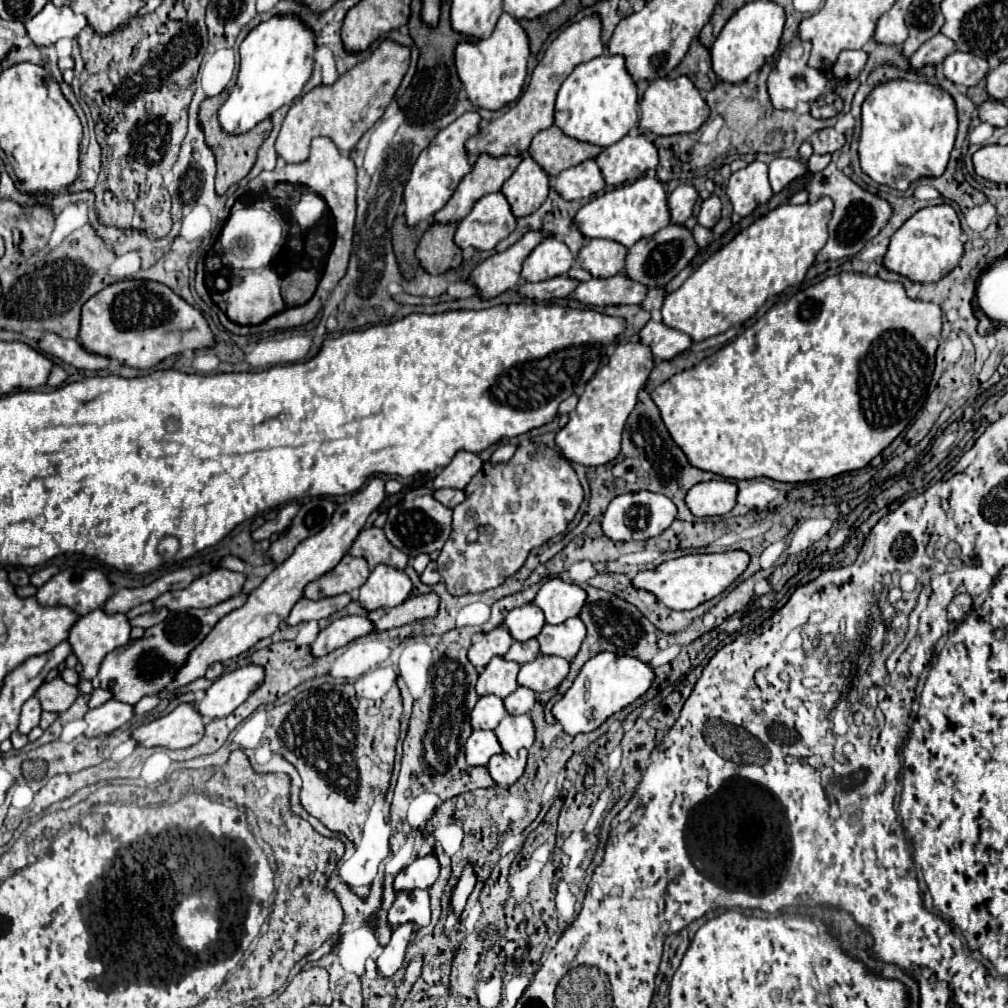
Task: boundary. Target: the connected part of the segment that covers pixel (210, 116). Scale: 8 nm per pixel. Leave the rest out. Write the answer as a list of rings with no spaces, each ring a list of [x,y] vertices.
[[[224,90],[222,94],[218,94],[218,96],[206,98],[206,100],[202,102],[202,106],[200,106],[200,116],[198,116],[198,118],[200,118],[200,124],[202,124],[204,132],[206,132],[206,142],[210,144],[210,148],[214,148],[214,154],[216,154],[216,162],[218,162],[216,192],[218,192],[218,194],[224,194],[232,184],[240,182],[240,180],[252,170],[252,166],[254,166],[254,162],[256,162],[258,148],[260,148],[260,144],[264,142],[264,138],[266,138],[266,136],[270,134],[270,130],[272,130],[272,120],[266,118],[266,120],[258,122],[250,132],[238,134],[238,136],[230,136],[230,134],[220,126],[220,122],[218,122],[218,110],[220,110],[220,106],[226,102],[226,98],[228,98],[228,92],[226,92],[226,90]]]

